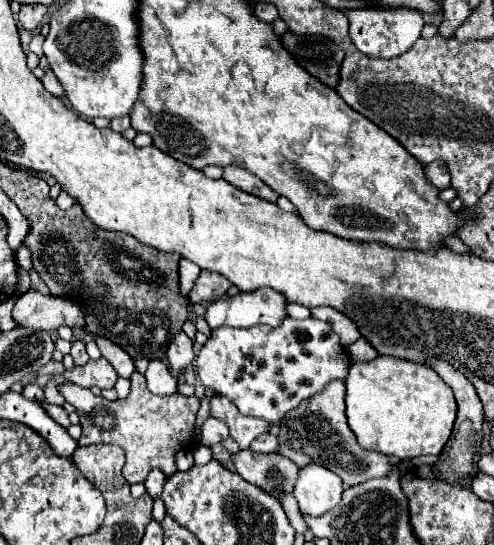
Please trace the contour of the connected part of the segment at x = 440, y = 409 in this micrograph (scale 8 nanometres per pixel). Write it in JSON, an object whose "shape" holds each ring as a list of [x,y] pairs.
{"shape":[[[379,355],[373,361],[353,363],[347,385],[347,421],[359,445],[399,459],[439,455],[455,423],[455,397],[451,387],[427,365]]]}

